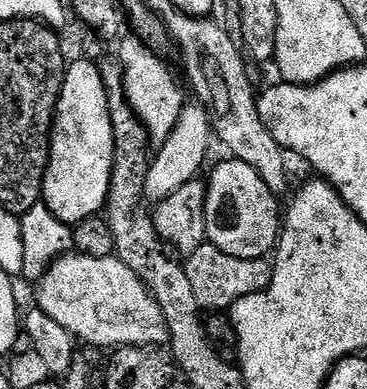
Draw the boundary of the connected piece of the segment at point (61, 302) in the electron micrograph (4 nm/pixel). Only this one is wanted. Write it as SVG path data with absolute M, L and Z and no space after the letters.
M79 254L63 255L49 265L47 272L35 288L35 303L38 307L46 314L50 314L54 322L66 326L66 330L70 330L70 334L77 341L85 340L96 348L108 348L107 350L127 348L129 344L134 346L168 344L166 318L158 302L152 297L150 290L142 282L142 278L138 278L138 274L134 274L134 270L130 270L130 266L126 266L126 262L122 262L115 255L106 258L92 258Z

